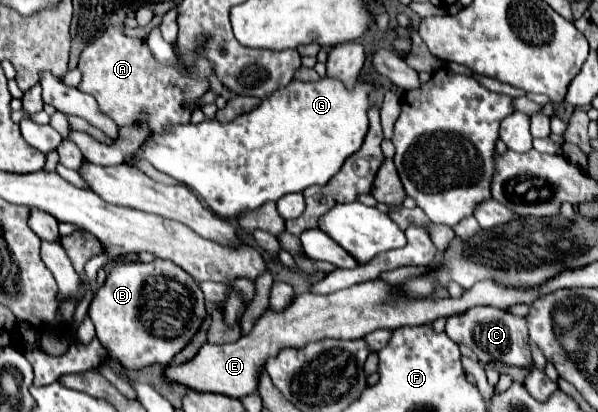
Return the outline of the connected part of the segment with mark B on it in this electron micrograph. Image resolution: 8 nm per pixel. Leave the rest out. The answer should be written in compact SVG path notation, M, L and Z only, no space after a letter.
M154 260L150 264L144 262L122 262L112 268L106 282L96 290L88 316L96 326L96 338L106 348L106 352L118 360L128 370L140 370L152 364L170 364L176 352L180 352L188 340L196 334L202 320L206 318L204 308L204 294L198 288L196 280L182 272L174 262L170 260Z

